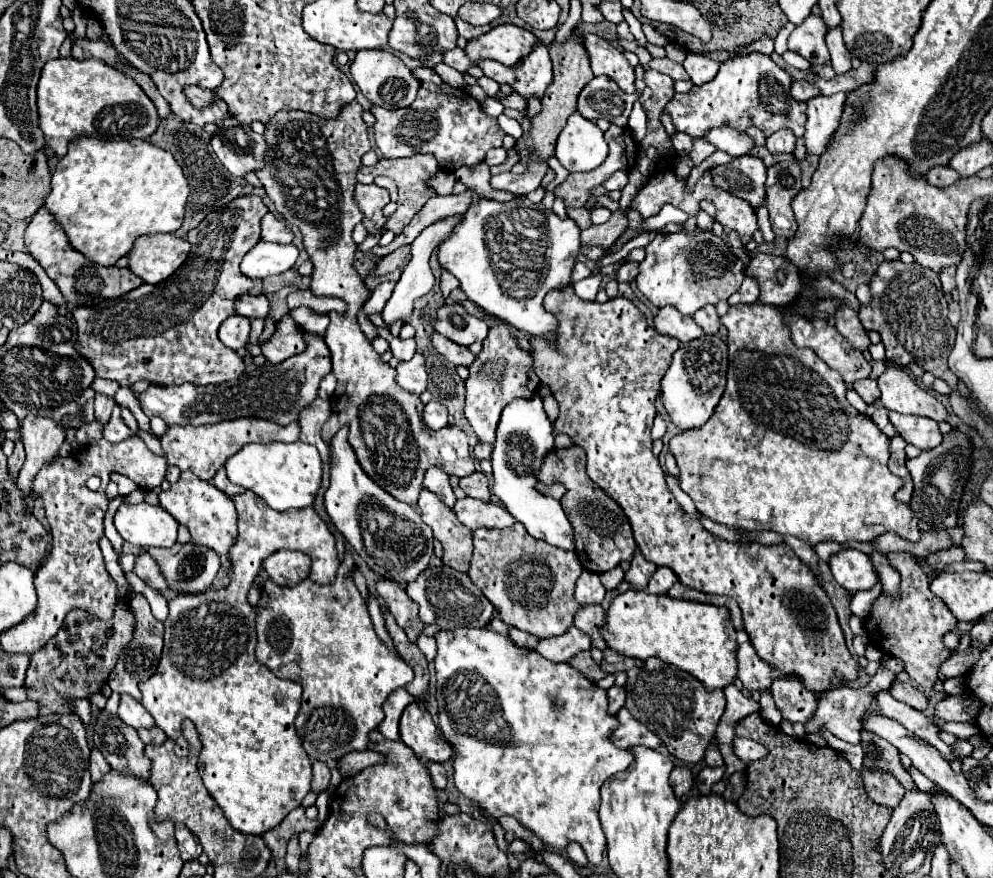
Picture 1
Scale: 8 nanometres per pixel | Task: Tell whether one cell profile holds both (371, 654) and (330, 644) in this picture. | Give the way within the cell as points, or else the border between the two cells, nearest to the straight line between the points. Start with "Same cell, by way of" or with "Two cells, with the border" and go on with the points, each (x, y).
Same cell, by way of (351, 654)

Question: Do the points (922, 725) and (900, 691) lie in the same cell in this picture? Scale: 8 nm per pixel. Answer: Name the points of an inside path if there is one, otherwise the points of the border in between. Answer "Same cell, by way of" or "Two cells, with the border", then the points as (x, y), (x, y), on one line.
Two cells, with the border (889, 691), (894, 699), (898, 699), (898, 701), (923, 712)

